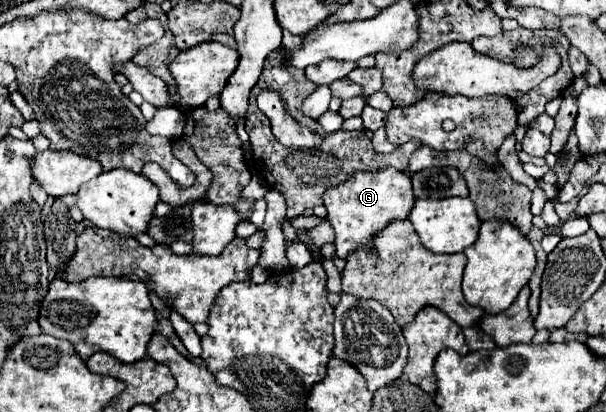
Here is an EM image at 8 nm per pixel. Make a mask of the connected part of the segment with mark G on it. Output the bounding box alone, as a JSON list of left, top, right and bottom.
[323,167,413,259]

